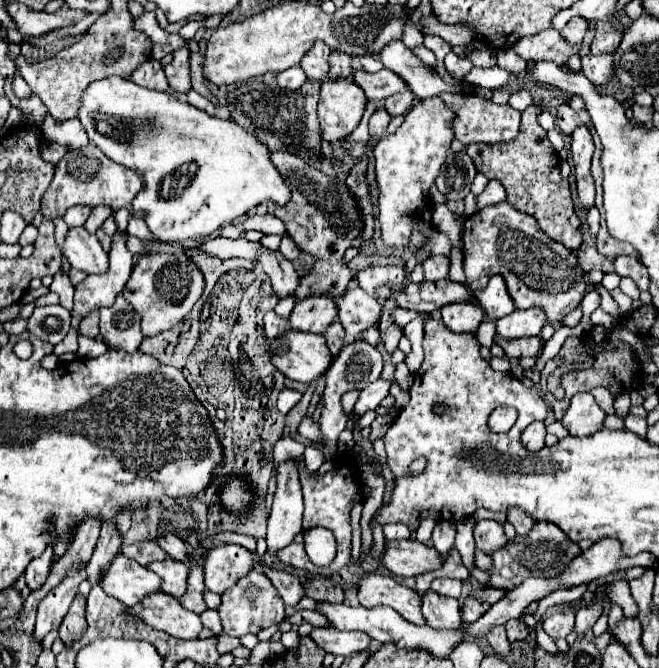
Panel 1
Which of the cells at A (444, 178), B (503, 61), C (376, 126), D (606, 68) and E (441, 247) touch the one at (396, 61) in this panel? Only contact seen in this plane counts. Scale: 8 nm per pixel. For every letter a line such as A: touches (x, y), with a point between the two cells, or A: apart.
A: apart
B: apart
C: apart
D: apart
E: touches (426, 97)

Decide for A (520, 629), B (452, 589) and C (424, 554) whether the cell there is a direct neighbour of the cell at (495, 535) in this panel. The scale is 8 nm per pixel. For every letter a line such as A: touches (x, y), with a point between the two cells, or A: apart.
A: apart
B: apart
C: apart

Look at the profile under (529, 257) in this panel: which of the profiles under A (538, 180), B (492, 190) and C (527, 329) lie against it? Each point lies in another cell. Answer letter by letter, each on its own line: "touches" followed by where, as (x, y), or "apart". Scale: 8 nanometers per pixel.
A: touches (540, 227)
B: touches (492, 204)
C: touches (536, 306)

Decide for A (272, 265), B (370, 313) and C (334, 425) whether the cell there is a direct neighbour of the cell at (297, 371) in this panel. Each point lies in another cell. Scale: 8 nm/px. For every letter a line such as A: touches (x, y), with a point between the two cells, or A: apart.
A: apart
B: apart
C: touches (328, 366)

